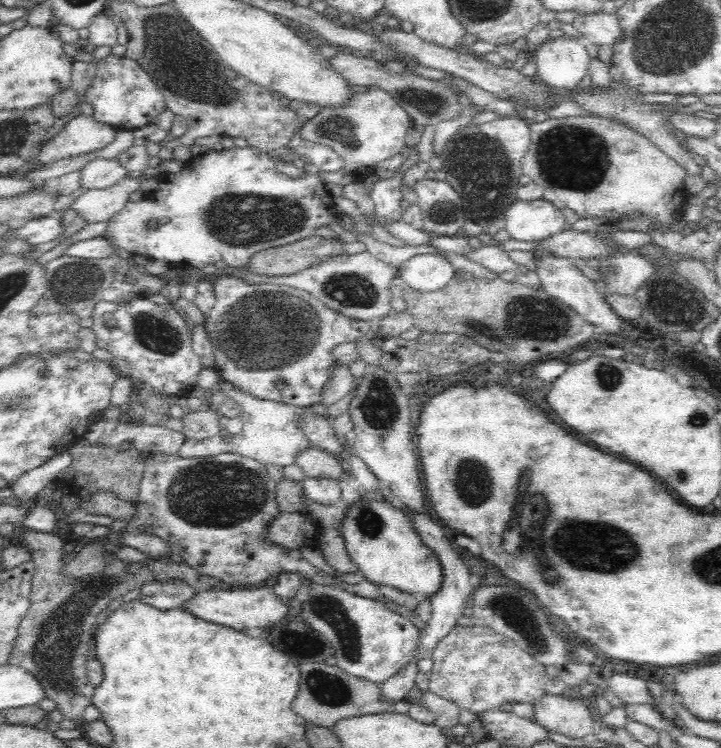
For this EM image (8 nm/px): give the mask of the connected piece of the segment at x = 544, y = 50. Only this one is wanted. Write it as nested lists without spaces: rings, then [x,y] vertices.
[[[556,33],[552,39],[545,42],[537,51],[533,52],[533,61],[536,65],[536,75],[549,88],[562,88],[562,90],[578,90],[582,78],[588,74],[588,65],[591,61],[586,50],[586,42],[570,39],[565,33]]]

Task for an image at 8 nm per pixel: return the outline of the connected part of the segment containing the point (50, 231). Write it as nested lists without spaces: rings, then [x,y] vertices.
[[[54,211],[48,217],[30,220],[15,230],[15,236],[23,239],[32,248],[55,241],[64,234],[62,216],[62,211]]]

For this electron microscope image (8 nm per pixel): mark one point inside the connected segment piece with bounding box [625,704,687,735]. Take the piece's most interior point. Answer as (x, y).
(648, 715)

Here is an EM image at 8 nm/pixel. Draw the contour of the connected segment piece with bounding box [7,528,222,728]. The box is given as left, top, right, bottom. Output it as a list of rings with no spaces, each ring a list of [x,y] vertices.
[[[26,528],[21,544],[30,550],[34,574],[30,606],[20,622],[7,665],[22,666],[22,669],[30,671],[32,677],[41,683],[44,698],[53,700],[64,719],[75,722],[77,728],[84,725],[83,715],[91,704],[95,690],[88,681],[86,664],[94,650],[94,630],[99,625],[96,623],[96,614],[100,610],[104,610],[116,596],[132,596],[146,582],[154,580],[179,578],[198,591],[222,586],[216,579],[200,574],[185,562],[178,564],[166,557],[137,563],[125,563],[113,558],[102,572],[70,583],[68,577],[61,573],[66,565],[61,561],[62,556],[69,548],[64,538],[56,533]]]

